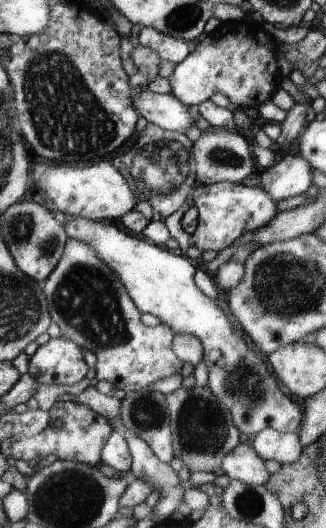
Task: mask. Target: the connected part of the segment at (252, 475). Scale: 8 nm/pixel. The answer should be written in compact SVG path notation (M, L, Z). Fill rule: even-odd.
M243 442L225 455L220 467L230 480L239 480L250 486L265 486L270 479L264 458Z

